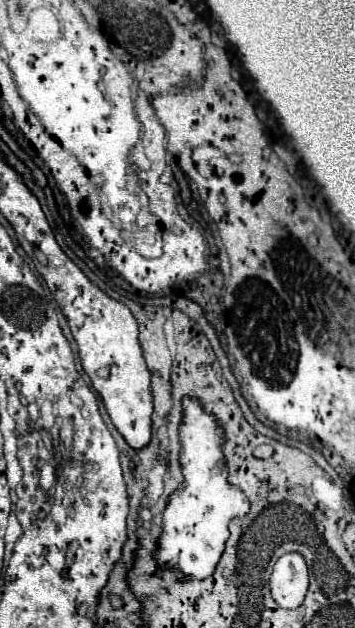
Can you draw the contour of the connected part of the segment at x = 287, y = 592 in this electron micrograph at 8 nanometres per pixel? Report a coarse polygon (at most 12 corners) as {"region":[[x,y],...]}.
{"region":[[302,554],[278,558],[270,576],[272,598],[298,608],[308,592]]}

